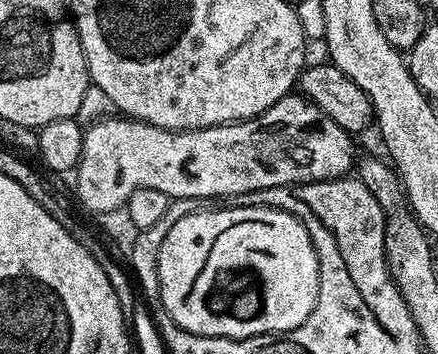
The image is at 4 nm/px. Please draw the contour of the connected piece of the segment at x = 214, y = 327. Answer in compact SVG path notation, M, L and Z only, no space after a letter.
M233 206L227 210L219 208L212 212L196 212L184 216L184 220L177 222L168 232L168 236L164 236L164 244L160 247L158 271L160 272L160 300L168 316L172 316L172 320L176 320L180 328L196 336L251 338L261 334L282 334L285 330L295 330L297 326L304 324L304 320L308 320L312 308L316 308L316 300L320 292L320 264L308 228L304 228L304 224L296 216L271 206Z

